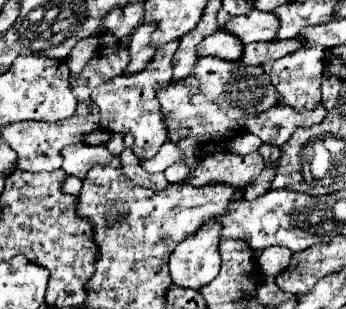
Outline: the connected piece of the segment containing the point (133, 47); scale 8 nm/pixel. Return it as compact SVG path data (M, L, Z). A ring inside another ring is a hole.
M142 24L136 28L136 32L132 34L128 52L130 52L130 64L124 70L124 76L132 76L132 72L140 72L140 68L146 68L146 64L152 60L154 56L154 48L150 46L150 34L156 30L156 24Z

